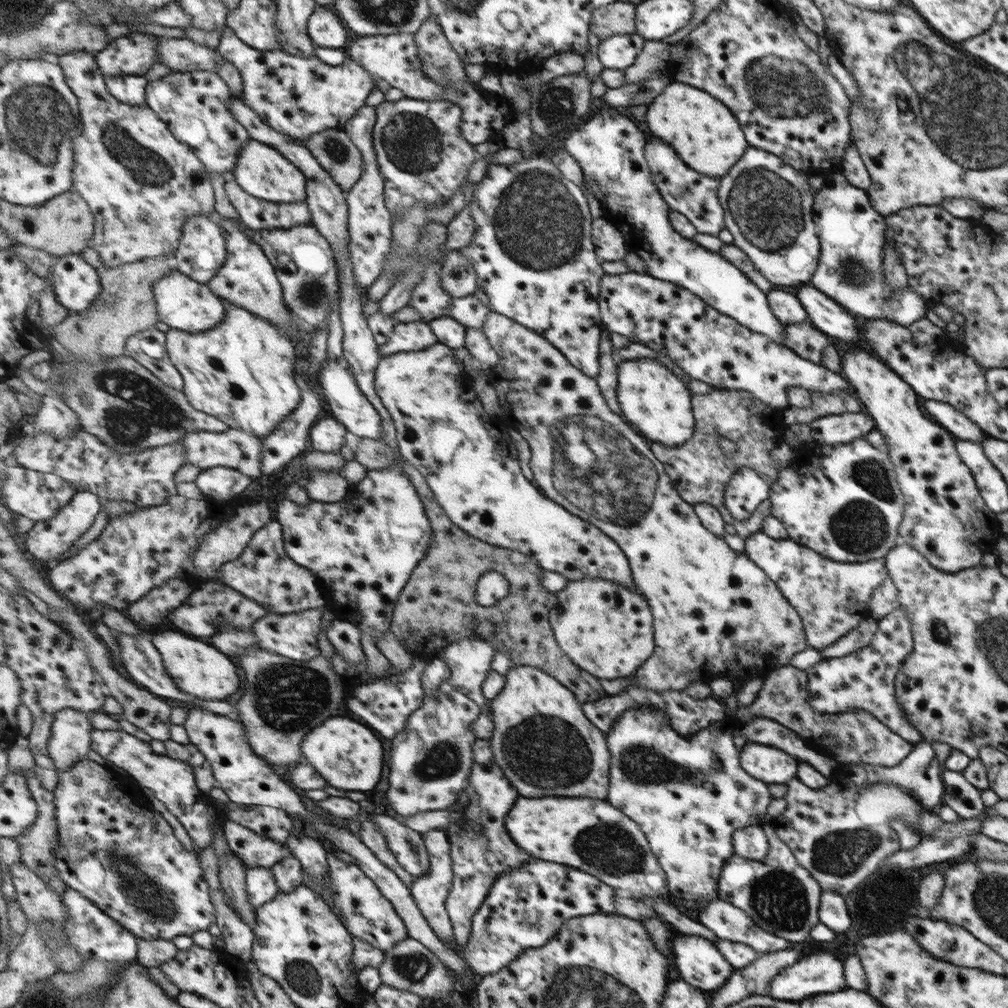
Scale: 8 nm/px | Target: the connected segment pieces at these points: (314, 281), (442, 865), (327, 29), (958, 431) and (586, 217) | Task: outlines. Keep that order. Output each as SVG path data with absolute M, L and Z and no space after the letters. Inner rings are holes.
M313 222L305 226L295 226L289 229L275 229L254 232L254 242L259 244L266 252L269 260L276 268L278 279L284 288L284 302L297 317L306 320L315 329L326 322L333 309L333 305L339 301L340 278L338 275L338 264L334 257L331 244L323 237L321 231Z
M431 829L424 836L426 847L431 861L430 871L425 876L417 877L410 886L412 895L418 907L422 910L423 916L429 922L439 938L448 945L456 947L453 924L446 907L446 900L449 898L453 888L454 860L452 859L453 844L449 840L447 829Z
M318 5L309 19L308 33L316 46L344 49L349 30L337 13Z
M926 400L923 403L923 408L926 408L927 416L930 416L932 420L939 426L946 428L947 432L951 432L953 436L958 436L960 440L968 440L972 443L981 443L981 440L989 437L983 429L980 429L973 421L969 420L962 412L959 412L956 408L953 408L950 404L940 403L936 400Z
M535 156L528 157L527 161L517 163L517 165L489 165L488 176L477 183L475 191L475 201L468 205L471 209L471 216L477 225L475 240L469 246L460 249L462 255L473 263L477 273L478 287L481 288L491 303L491 310L511 317L519 324L526 325L527 328L535 329L535 332L547 337L566 357L577 367L582 369L587 376L599 376L599 359L601 358L601 335L604 327L601 324L599 310L600 283L603 270L599 266L599 257L593 240L594 218L590 211L589 201L583 193L583 188L579 184L567 179L554 164L552 157Z

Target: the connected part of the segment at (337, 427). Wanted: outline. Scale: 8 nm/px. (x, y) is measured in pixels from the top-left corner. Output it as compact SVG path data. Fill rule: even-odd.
M334 417L319 420L310 430L310 445L313 451L340 453L347 443L348 428Z

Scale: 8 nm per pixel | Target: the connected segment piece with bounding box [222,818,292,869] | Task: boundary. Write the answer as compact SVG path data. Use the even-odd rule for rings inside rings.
M228 818L222 823L222 833L229 850L249 869L272 868L292 853L287 843L261 836Z

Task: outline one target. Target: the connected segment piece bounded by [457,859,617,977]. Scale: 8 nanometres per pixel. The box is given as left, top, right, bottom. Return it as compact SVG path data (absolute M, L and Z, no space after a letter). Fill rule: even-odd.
M531 859L523 866L502 872L490 888L490 895L474 916L472 935L467 946L457 947L461 956L469 963L475 973L481 977L495 974L509 967L523 951L545 946L555 938L563 924L576 916L587 916L597 913L615 913L614 896L617 892L603 884L599 877L583 872L566 864L557 864L548 860Z

